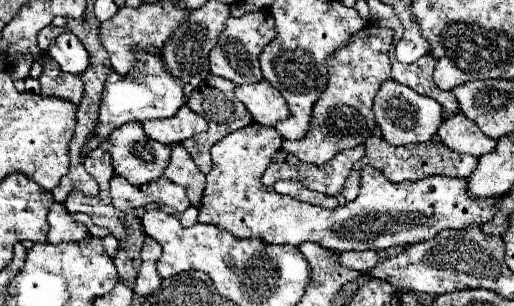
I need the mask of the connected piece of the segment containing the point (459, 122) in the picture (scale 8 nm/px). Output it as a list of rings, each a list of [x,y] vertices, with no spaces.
[[[451,114],[441,122],[441,128],[437,132],[441,136],[441,142],[449,146],[453,152],[463,152],[471,156],[481,156],[493,152],[497,140],[485,136],[473,120],[469,120],[465,114]]]

